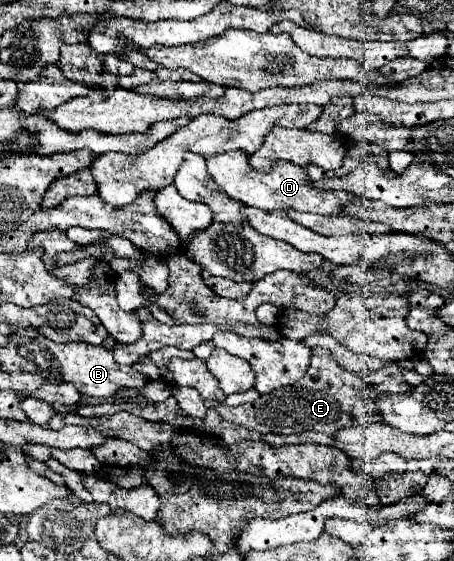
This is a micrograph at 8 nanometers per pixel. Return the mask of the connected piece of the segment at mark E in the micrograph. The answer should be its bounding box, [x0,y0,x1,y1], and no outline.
[216,348,410,434]

